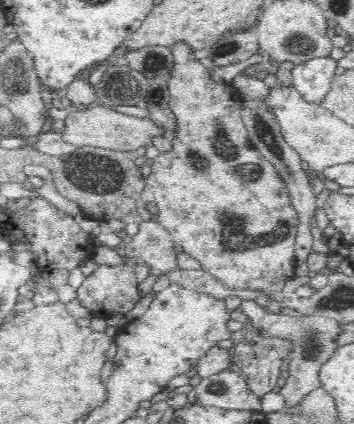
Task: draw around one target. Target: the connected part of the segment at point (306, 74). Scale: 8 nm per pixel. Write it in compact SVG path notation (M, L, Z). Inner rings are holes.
M312 57L292 67L290 79L293 86L308 100L308 103L320 105L324 94L330 91L330 83L334 78L336 61L326 57Z

